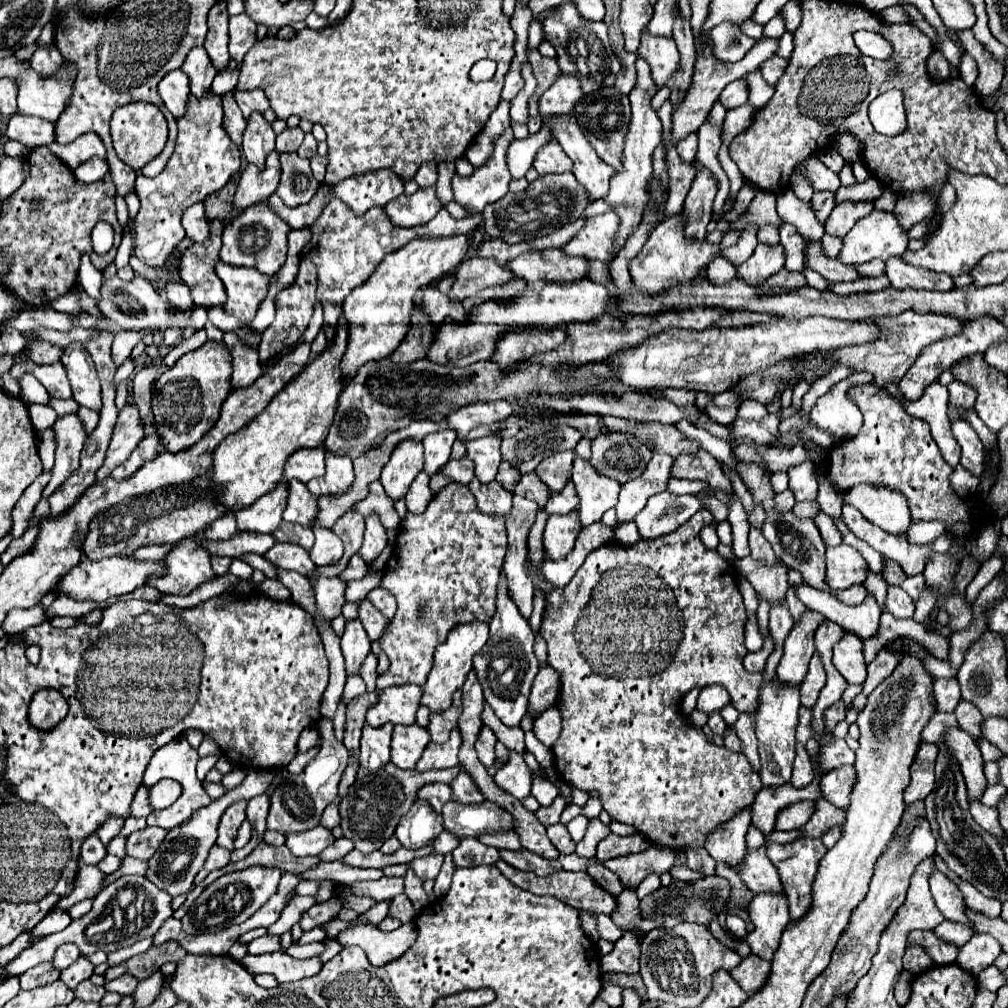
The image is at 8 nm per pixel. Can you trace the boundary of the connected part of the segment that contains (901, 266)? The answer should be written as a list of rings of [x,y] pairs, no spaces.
[[[900,256],[886,262],[886,276],[894,288],[924,288],[924,290],[954,290],[954,280],[950,274],[938,274],[932,270],[922,270],[906,264]]]

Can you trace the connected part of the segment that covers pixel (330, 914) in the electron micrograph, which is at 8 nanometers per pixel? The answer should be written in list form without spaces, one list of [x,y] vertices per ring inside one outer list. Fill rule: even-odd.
[[[334,896],[328,902],[314,904],[308,912],[304,912],[302,920],[300,920],[300,926],[302,926],[302,930],[312,930],[314,926],[322,926],[330,918],[336,918],[336,914],[340,910],[342,910],[342,900],[338,896]]]

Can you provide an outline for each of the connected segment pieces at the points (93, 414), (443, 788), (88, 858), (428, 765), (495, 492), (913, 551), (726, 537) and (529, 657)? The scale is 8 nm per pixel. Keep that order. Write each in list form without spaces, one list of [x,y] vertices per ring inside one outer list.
[[[82,406],[76,410],[76,416],[80,418],[86,434],[90,434],[94,430],[94,426],[98,424],[98,418],[100,418],[100,414],[96,410],[88,410],[88,408],[82,408]]]
[[[432,782],[432,784],[422,786],[422,788],[418,790],[418,798],[422,798],[422,800],[430,802],[430,806],[432,806],[434,810],[440,810],[444,802],[452,800],[452,790],[450,790],[450,786],[448,786],[448,784]]]
[[[92,834],[90,838],[84,840],[84,844],[82,844],[82,862],[98,864],[104,856],[106,856],[106,848],[104,848],[104,844],[100,842],[100,838],[96,834]]]
[[[454,728],[448,742],[434,744],[430,742],[422,754],[422,758],[416,764],[418,772],[426,772],[432,768],[454,768],[458,766],[458,750],[460,750],[462,738],[460,732]]]
[[[474,478],[470,484],[472,494],[476,496],[478,510],[484,514],[498,514],[498,516],[508,516],[510,506],[512,506],[512,494],[504,490],[498,482],[482,484],[478,478]]]
[[[848,504],[842,506],[842,520],[854,534],[858,534],[860,540],[864,540],[872,548],[880,550],[880,554],[890,556],[894,562],[898,562],[900,568],[908,576],[920,574],[924,570],[926,558],[930,558],[930,554],[946,552],[952,546],[952,538],[946,532],[930,546],[912,546],[912,544],[908,544],[906,534],[900,534],[900,536],[886,534],[882,528],[864,520],[862,514],[854,506],[848,506]]]
[[[725,520],[720,522],[716,527],[716,532],[719,541],[724,544],[724,546],[732,546],[732,529],[730,523]]]
[[[504,576],[498,584],[498,596],[496,596],[496,614],[490,622],[490,638],[486,646],[474,656],[474,672],[478,674],[480,686],[484,690],[484,698],[498,716],[498,720],[506,726],[518,726],[520,720],[526,714],[528,696],[518,694],[518,676],[536,676],[538,674],[538,660],[532,652],[534,634],[516,608],[516,604],[508,598],[508,588],[504,584]]]

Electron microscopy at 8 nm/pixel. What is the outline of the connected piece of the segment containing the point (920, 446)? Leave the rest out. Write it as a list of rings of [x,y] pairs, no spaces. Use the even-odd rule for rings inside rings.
[[[874,384],[852,386],[848,390],[848,398],[852,398],[860,408],[864,426],[858,436],[844,440],[840,450],[830,452],[832,458],[828,460],[826,478],[840,492],[846,492],[862,482],[880,482],[908,498],[912,520],[940,520],[946,524],[946,528],[958,520],[978,522],[978,518],[986,516],[974,498],[966,500],[954,494],[950,486],[952,466],[942,458],[942,454],[938,454],[930,426],[924,420],[912,418],[892,394]]]

